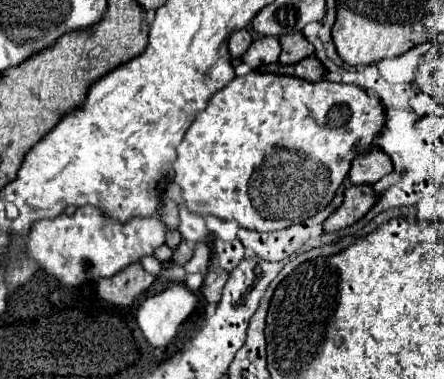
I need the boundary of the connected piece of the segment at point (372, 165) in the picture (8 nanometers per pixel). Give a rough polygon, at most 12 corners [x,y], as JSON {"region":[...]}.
{"region":[[380,148],[360,152],[352,160],[352,184],[374,184],[390,174],[390,156]]}

